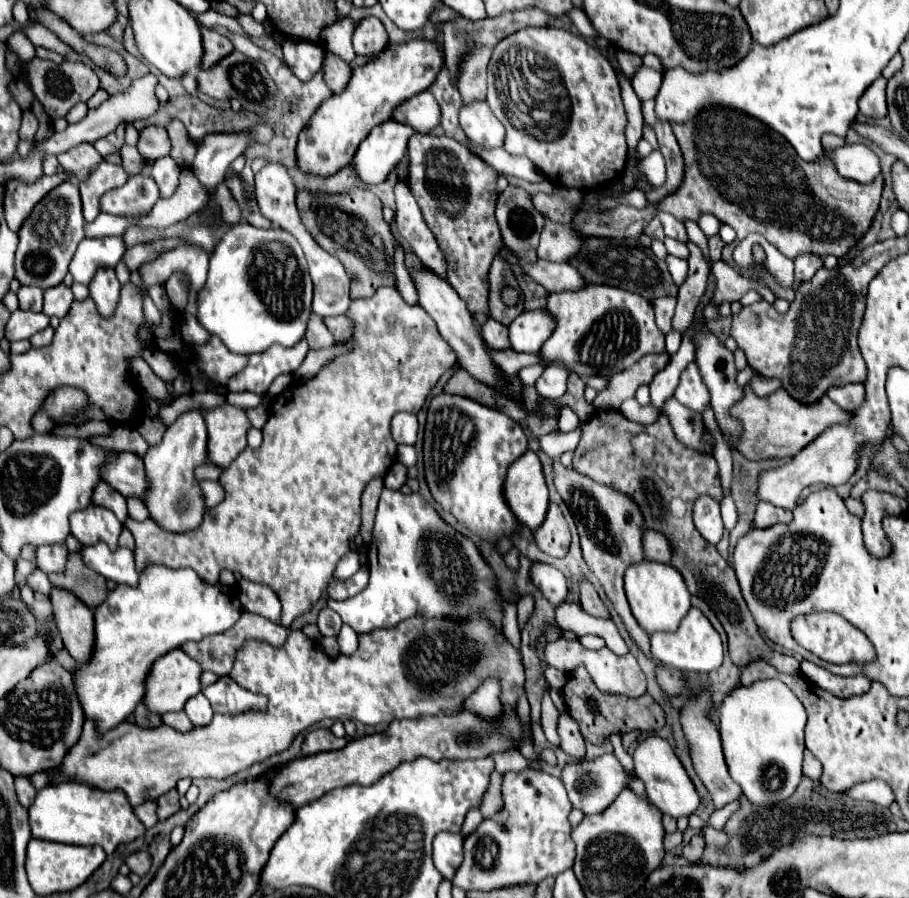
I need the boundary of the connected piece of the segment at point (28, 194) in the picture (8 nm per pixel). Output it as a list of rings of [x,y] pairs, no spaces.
[[[56,173],[52,177],[42,175],[34,183],[24,183],[20,179],[10,179],[6,183],[6,193],[4,193],[4,217],[6,223],[12,231],[20,229],[20,223],[28,217],[28,211],[48,195],[50,189],[58,187],[64,181],[70,181],[72,175],[68,173]]]

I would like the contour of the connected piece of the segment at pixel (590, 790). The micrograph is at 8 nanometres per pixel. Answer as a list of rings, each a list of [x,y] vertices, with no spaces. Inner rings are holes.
[[[608,753],[608,755],[598,757],[596,761],[574,761],[574,763],[566,765],[564,773],[562,773],[562,783],[566,787],[572,807],[580,809],[584,815],[594,815],[594,813],[604,811],[616,799],[618,791],[628,787],[630,777],[620,767],[616,755]]]

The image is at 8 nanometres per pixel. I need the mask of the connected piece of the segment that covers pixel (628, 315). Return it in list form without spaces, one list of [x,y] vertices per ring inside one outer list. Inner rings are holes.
[[[586,285],[578,291],[550,293],[548,313],[558,321],[556,331],[544,343],[544,359],[560,359],[560,363],[578,373],[610,377],[618,371],[628,369],[632,363],[648,353],[658,353],[658,343],[664,343],[664,333],[654,321],[652,305],[636,293],[610,285]]]

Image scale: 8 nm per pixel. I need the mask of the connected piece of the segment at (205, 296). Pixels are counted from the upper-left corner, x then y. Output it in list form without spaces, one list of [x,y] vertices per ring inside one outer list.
[[[250,223],[230,227],[210,257],[204,289],[198,293],[198,321],[240,355],[252,355],[274,343],[294,347],[306,333],[312,305],[312,281],[302,247],[282,227],[258,229]]]

